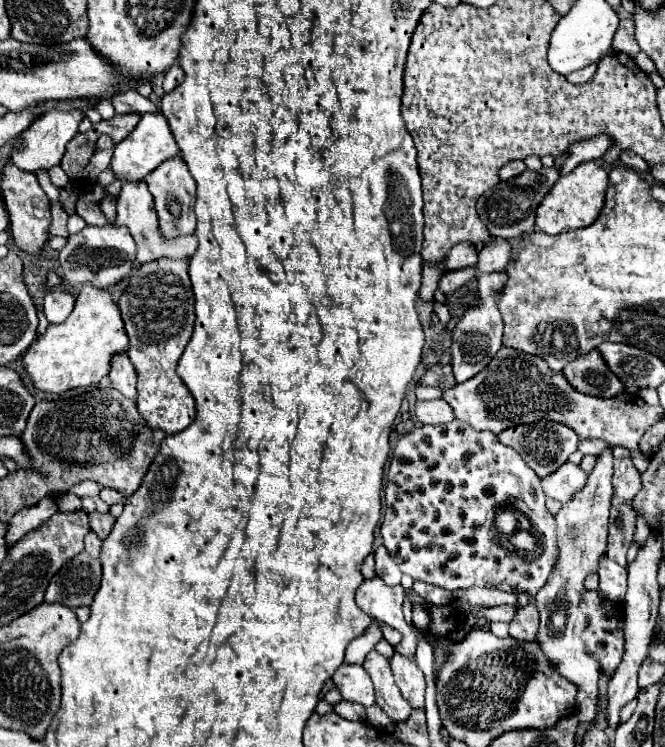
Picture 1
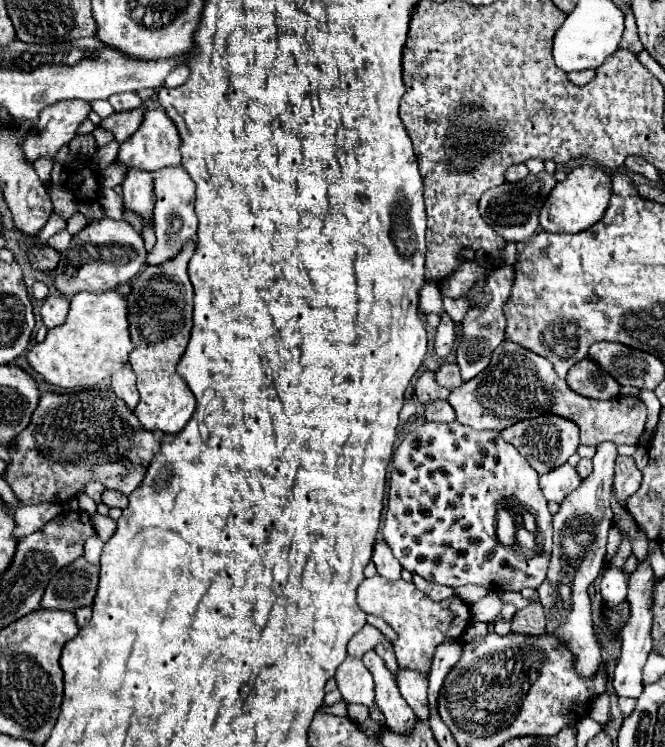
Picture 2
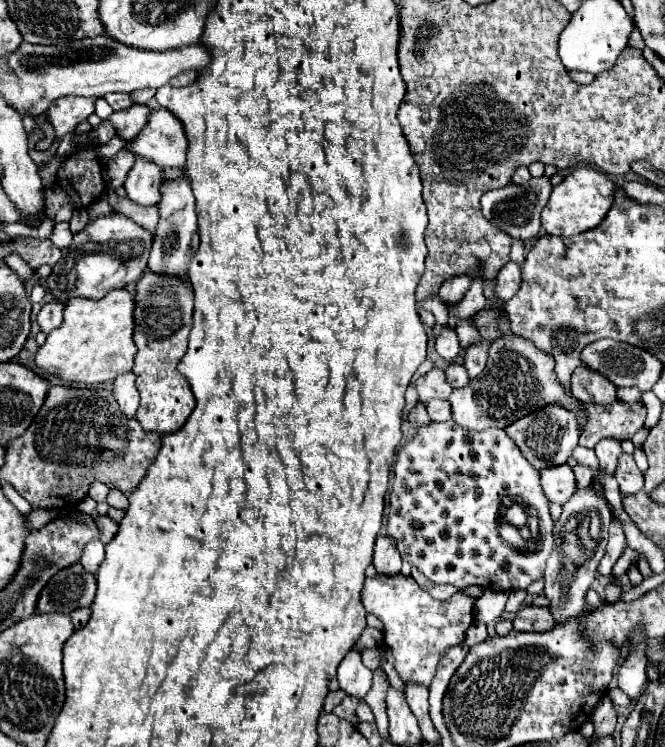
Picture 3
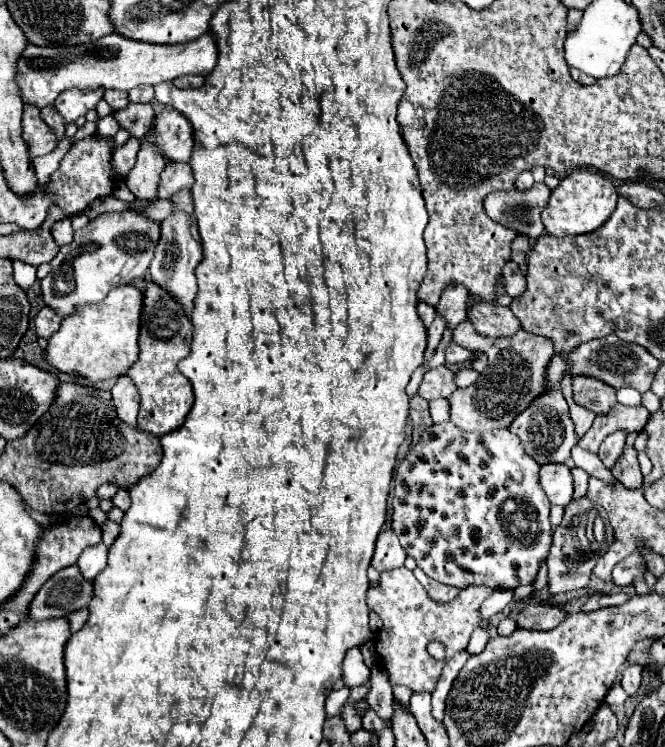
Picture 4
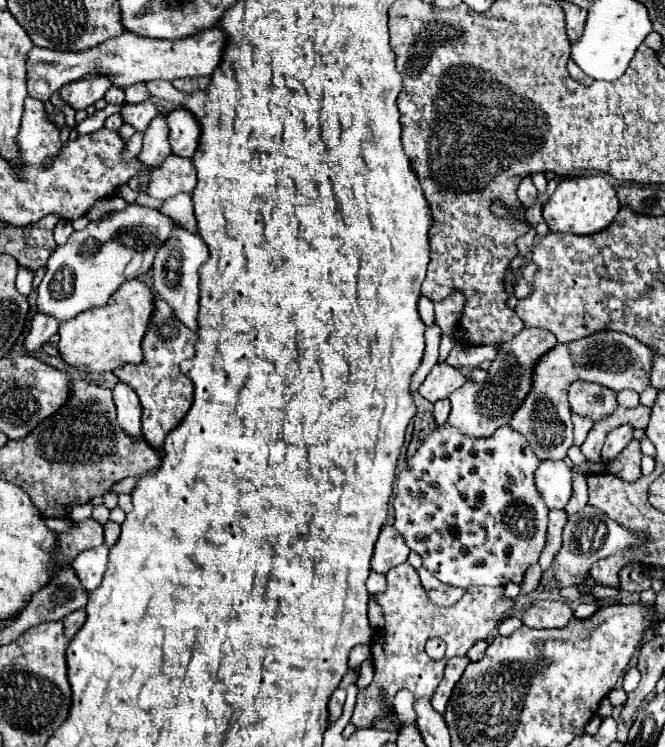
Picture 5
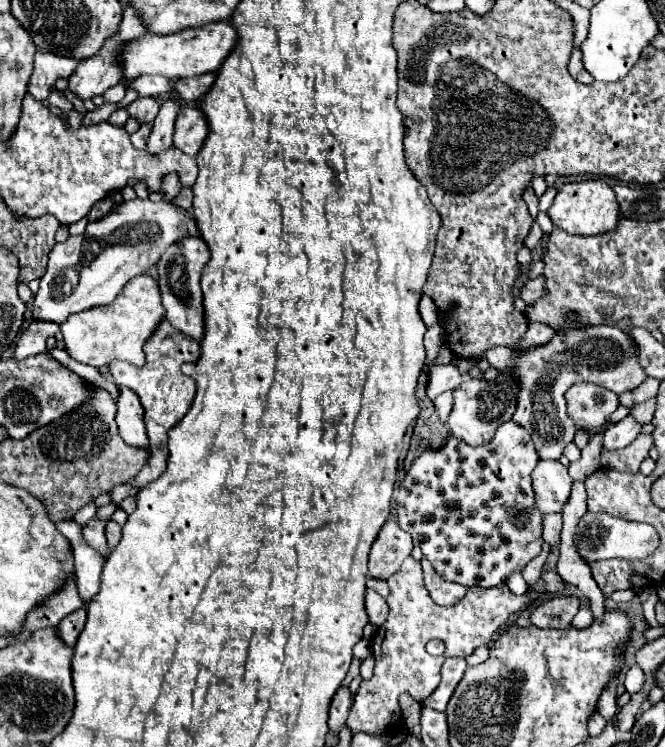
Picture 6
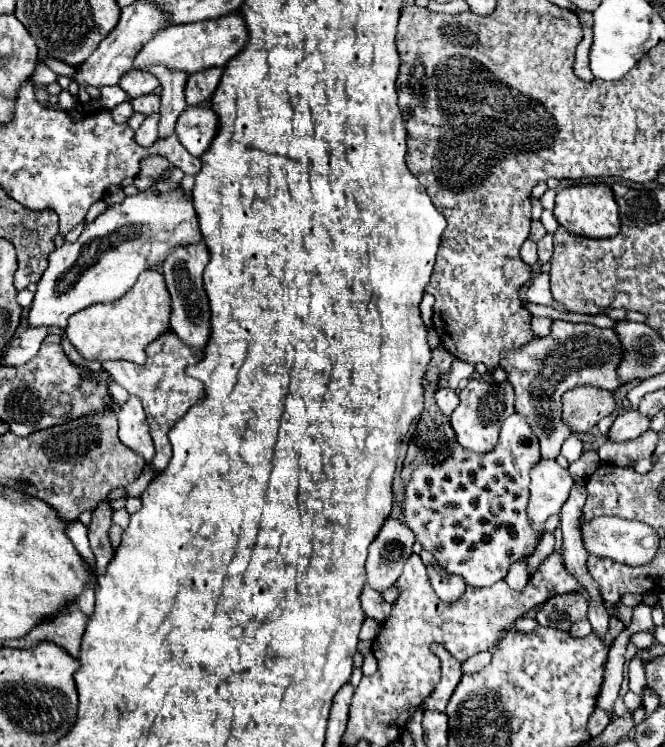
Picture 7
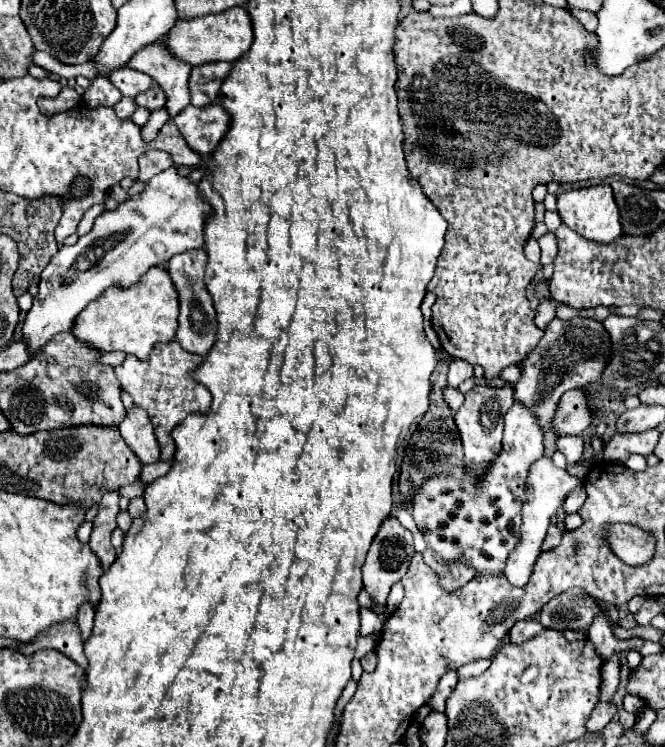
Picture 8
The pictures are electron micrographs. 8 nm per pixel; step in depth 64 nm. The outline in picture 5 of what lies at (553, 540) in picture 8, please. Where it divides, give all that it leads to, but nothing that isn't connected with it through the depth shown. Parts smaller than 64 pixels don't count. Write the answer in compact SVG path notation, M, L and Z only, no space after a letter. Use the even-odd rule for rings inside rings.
M538 564L528 568L528 572L524 574L524 582L522 582L522 594L536 590L540 584L540 576L542 576L542 568L538 568Z

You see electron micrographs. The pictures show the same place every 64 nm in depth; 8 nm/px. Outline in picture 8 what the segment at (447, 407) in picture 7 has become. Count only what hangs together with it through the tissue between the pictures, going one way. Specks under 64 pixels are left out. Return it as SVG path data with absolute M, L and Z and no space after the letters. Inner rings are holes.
M448 388L444 398L448 400L448 406L452 406L452 410L458 410L460 404L464 402L464 392L460 392L458 388Z

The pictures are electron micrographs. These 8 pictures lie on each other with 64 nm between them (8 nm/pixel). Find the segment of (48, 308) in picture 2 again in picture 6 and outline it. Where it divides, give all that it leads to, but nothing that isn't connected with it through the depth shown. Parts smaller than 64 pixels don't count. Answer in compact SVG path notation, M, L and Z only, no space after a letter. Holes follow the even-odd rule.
M34 320L18 338L14 356L16 360L24 360L28 356L36 356L46 350L46 340L50 336L56 336L60 332L60 326L54 322L44 322L44 320Z

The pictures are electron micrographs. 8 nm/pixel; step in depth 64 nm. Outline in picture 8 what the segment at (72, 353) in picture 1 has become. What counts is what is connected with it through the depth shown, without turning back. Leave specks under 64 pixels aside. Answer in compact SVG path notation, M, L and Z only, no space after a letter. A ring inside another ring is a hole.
M156 266L156 268L150 268L136 284L132 284L132 288L110 288L108 292L104 292L104 296L100 296L100 300L94 300L92 304L88 304L88 308L84 308L84 312L80 312L80 316L76 318L72 330L78 340L92 344L94 348L102 352L122 350L122 352L138 356L140 360L146 360L150 350L156 344L174 342L178 314L180 314L180 302L176 300L176 288L172 288L172 278L168 276L166 268Z

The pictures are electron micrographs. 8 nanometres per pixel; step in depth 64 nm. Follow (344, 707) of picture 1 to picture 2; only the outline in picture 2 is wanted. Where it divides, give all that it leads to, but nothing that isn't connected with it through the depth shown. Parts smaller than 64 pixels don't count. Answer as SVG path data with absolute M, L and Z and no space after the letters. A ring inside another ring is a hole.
M350 704L348 706L348 718L362 724L364 720L370 718L370 714L368 714L368 708L364 708L364 704Z

